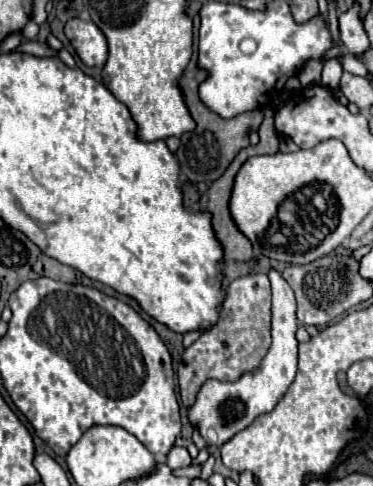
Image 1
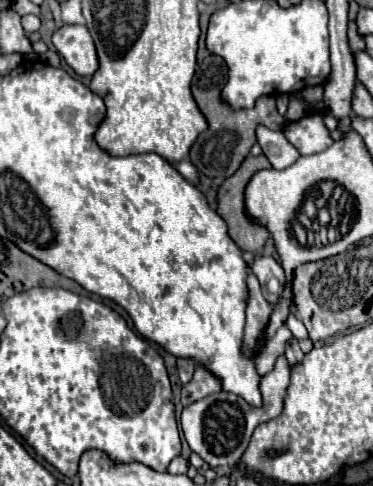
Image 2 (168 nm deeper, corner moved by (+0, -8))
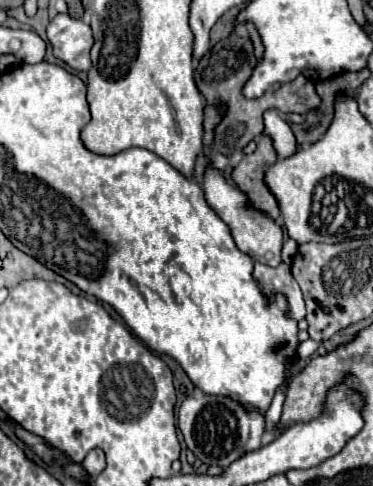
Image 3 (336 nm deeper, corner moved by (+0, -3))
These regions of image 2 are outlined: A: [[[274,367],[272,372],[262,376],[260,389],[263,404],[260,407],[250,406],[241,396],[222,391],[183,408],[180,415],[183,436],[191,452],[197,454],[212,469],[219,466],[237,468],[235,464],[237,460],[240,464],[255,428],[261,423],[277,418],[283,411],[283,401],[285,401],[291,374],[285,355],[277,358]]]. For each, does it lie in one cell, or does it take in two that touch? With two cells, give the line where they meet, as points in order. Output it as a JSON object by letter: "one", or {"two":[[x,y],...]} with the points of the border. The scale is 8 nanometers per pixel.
{"A":"one"}

